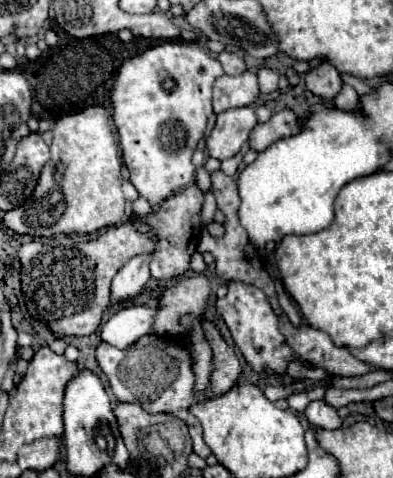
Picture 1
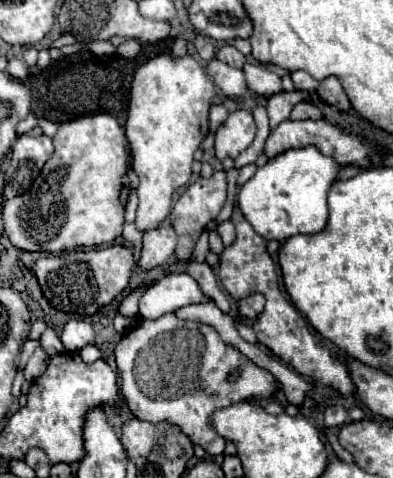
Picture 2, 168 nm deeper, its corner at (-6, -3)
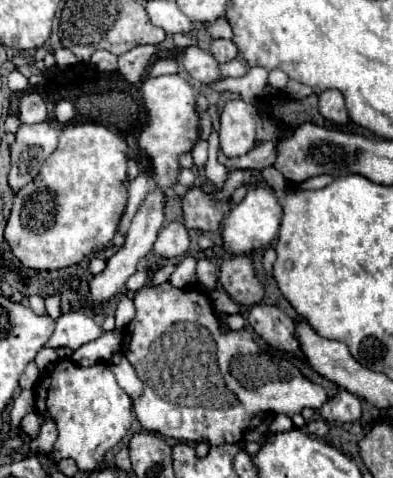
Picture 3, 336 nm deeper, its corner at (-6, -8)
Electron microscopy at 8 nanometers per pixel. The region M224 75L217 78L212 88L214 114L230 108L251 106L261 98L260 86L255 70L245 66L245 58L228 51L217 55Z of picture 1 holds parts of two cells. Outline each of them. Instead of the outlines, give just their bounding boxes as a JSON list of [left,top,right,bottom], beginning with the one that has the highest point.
[[217,51,249,76],[212,69,260,114]]

